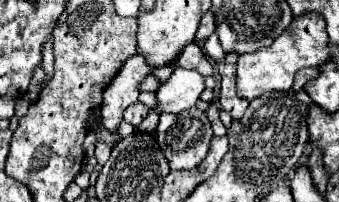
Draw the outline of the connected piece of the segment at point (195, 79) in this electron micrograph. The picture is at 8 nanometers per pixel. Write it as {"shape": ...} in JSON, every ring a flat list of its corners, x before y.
{"shape":[[174,68,174,74,156,90,158,112,182,112,196,104,204,90,204,78,198,72]]}

